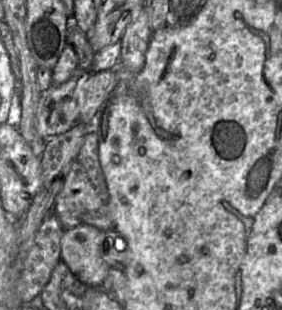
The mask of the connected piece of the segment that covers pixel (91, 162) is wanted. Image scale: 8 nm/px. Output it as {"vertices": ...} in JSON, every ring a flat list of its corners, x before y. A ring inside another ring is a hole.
{"vertices":[[92,131,86,135,78,155,64,178,63,186,55,197,52,213,65,229,80,224,92,225,102,231,114,229,109,211,109,191,99,161,98,141,97,132]]}

